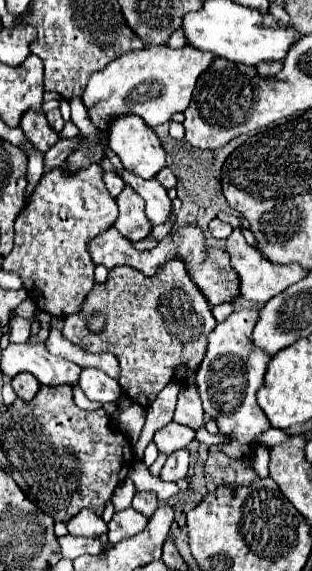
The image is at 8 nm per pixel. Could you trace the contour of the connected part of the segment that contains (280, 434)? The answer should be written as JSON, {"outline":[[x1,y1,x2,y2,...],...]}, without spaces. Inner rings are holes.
{"outline":[[269,428,269,430,267,430,267,434,263,432,263,434,257,438,257,442,261,442,261,444,267,444,267,446,275,446,275,444,283,442,285,438,289,438,289,434,287,434,287,432,283,432,283,430,277,430,277,428]]}

